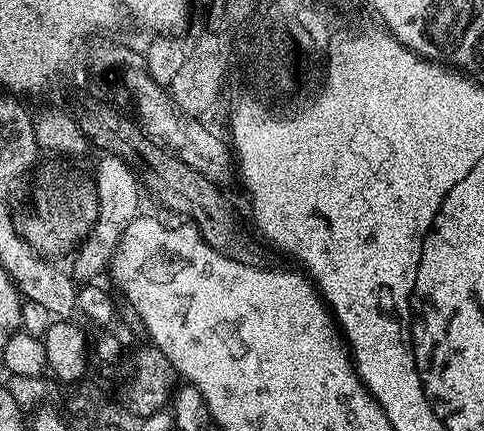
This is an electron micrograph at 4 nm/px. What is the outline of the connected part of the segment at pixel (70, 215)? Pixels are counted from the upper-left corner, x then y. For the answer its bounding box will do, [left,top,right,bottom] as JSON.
[17,160,98,260]

